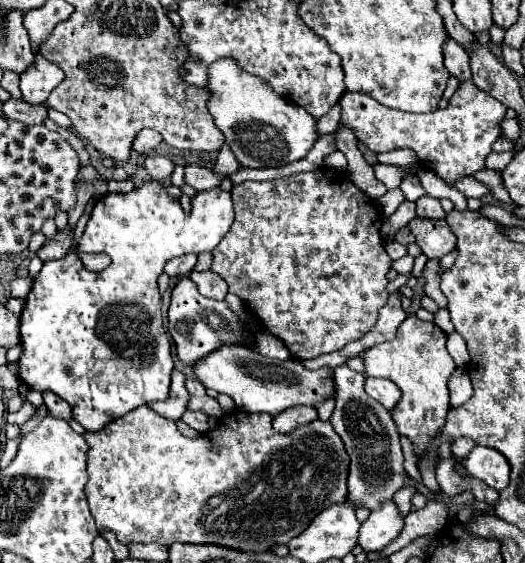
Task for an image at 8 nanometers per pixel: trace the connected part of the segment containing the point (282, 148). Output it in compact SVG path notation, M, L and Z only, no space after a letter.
M218 59L208 65L208 111L216 127L224 133L224 143L234 151L242 167L282 167L302 159L316 143L316 119L296 103L276 95L262 79L246 73L234 59Z

